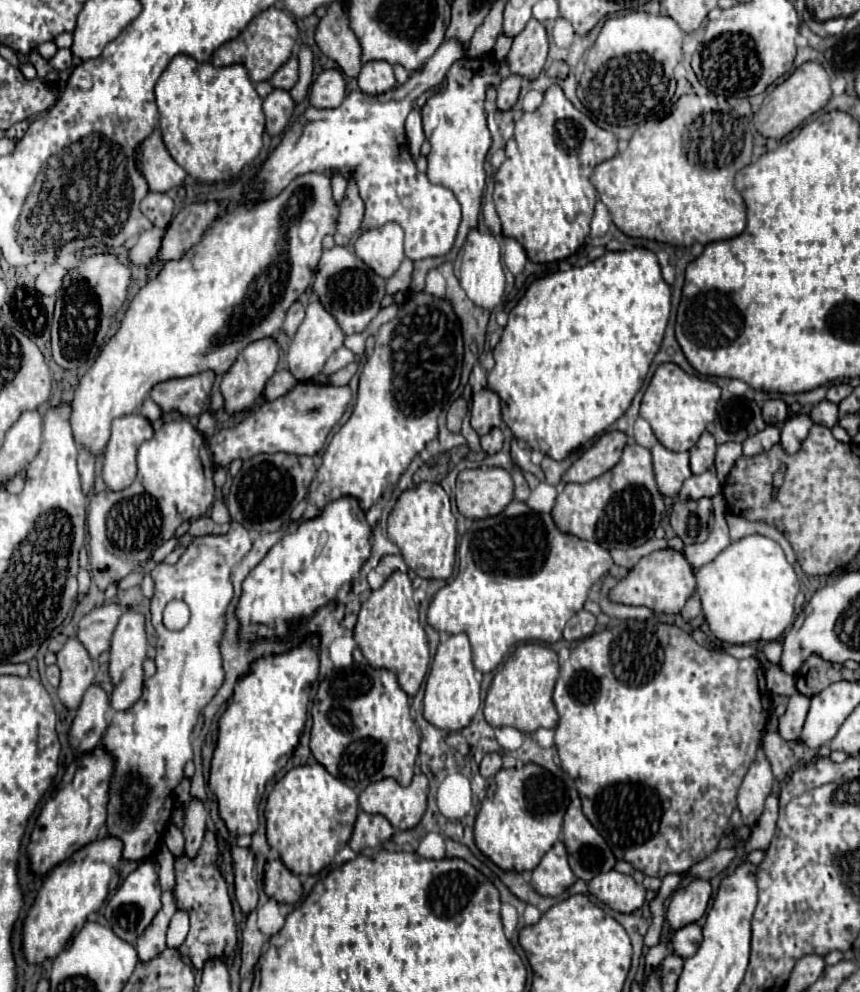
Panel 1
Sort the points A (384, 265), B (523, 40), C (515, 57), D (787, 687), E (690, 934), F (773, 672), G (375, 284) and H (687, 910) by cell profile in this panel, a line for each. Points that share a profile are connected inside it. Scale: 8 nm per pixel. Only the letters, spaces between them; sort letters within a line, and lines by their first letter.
A
B C
D F
E
G
H

